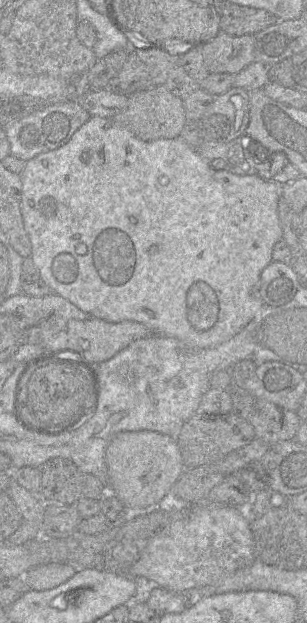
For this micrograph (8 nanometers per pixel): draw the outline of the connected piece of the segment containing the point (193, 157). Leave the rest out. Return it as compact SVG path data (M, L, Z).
M91 116L63 146L45 153L41 153L26 161L23 171L19 174L22 183L21 191L21 214L26 233L31 242L31 258L39 271L40 279L50 288L51 293L55 293L85 313L111 323L122 321L135 321L147 327L152 334L166 336L177 339L185 348L190 350L201 350L215 347L222 344L237 333L239 333L258 313L264 301L260 295L260 277L262 270L272 261L273 247L276 242L282 239L282 227L278 215L279 201L281 199L281 186L274 181L262 179L257 175L237 175L227 170L214 170L206 162L198 151L189 146L183 139L176 137L173 139L157 139L154 141L143 141L135 137L130 131L116 124L113 118Z

